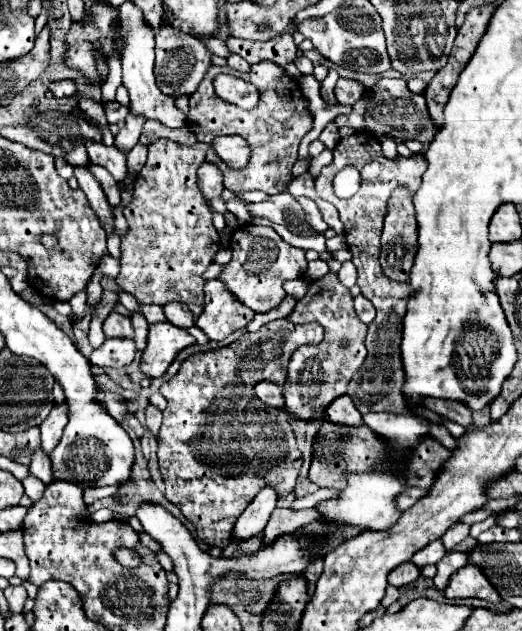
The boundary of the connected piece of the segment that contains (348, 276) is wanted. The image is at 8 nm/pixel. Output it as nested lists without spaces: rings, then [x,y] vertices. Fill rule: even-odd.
[[[352,261],[342,263],[342,269],[338,271],[338,279],[340,279],[340,283],[346,285],[346,287],[352,287],[352,285],[356,283],[356,267],[354,267]]]

